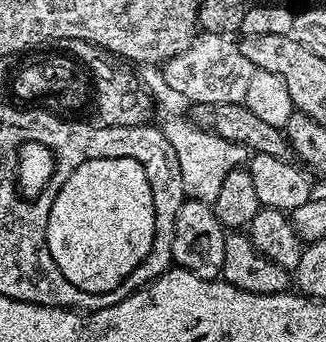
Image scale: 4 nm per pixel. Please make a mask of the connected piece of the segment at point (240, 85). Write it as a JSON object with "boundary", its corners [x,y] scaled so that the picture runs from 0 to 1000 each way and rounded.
{"boundary":[[[617,94],[558,161],[503,181],[497,211],[509,243],[546,266],[555,289],[607,307],[730,307],[755,289],[767,219],[785,193],[742,161],[733,129],[709,105]]]}

